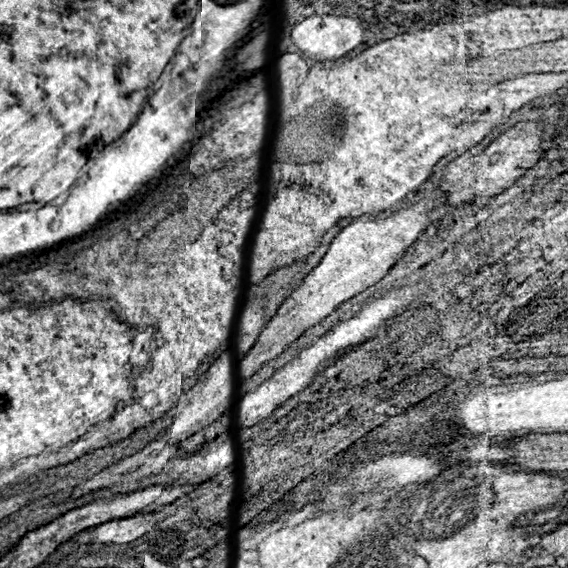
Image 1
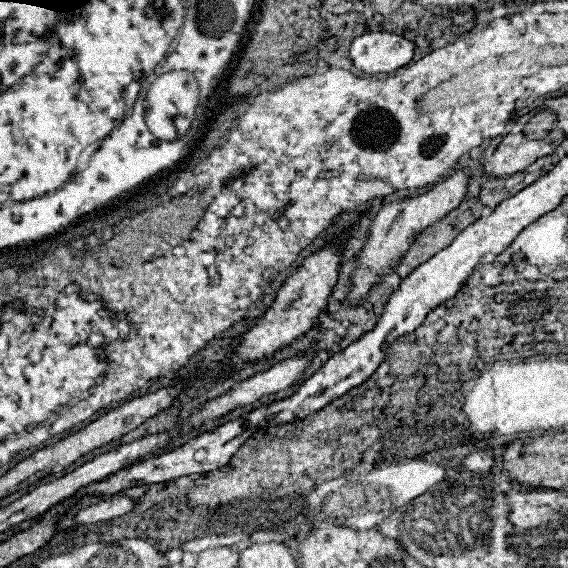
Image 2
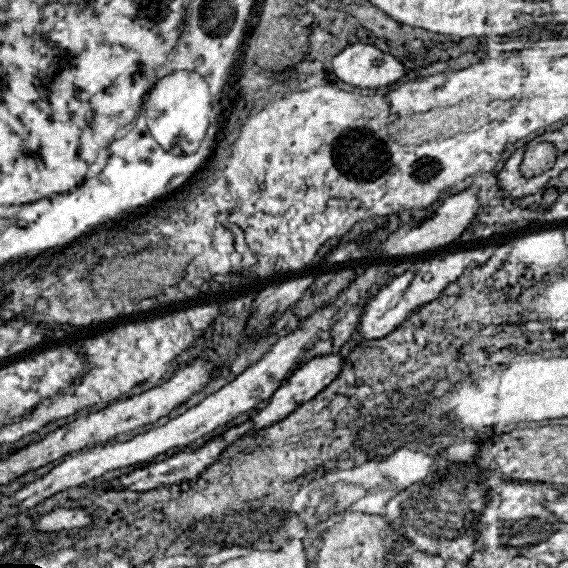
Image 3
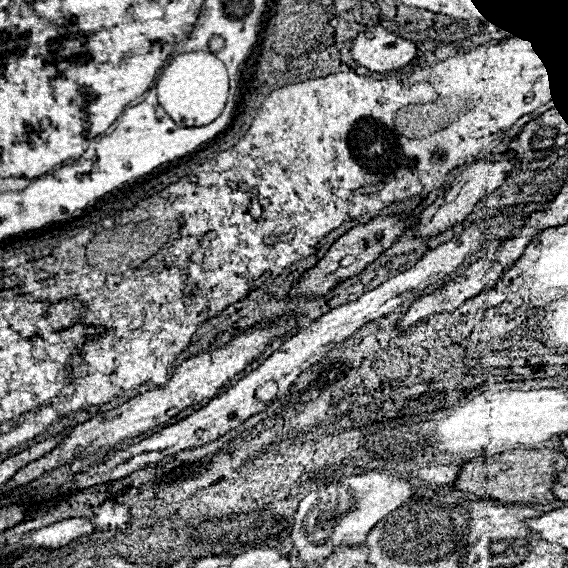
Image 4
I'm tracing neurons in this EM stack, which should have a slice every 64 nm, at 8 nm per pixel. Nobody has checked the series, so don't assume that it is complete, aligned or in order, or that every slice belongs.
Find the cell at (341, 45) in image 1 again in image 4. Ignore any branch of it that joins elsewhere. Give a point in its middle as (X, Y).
(378, 50)

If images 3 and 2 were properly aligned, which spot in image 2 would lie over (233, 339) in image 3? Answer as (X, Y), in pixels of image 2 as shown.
(257, 330)

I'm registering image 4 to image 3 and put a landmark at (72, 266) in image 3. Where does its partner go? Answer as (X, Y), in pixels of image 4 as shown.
(72, 240)

